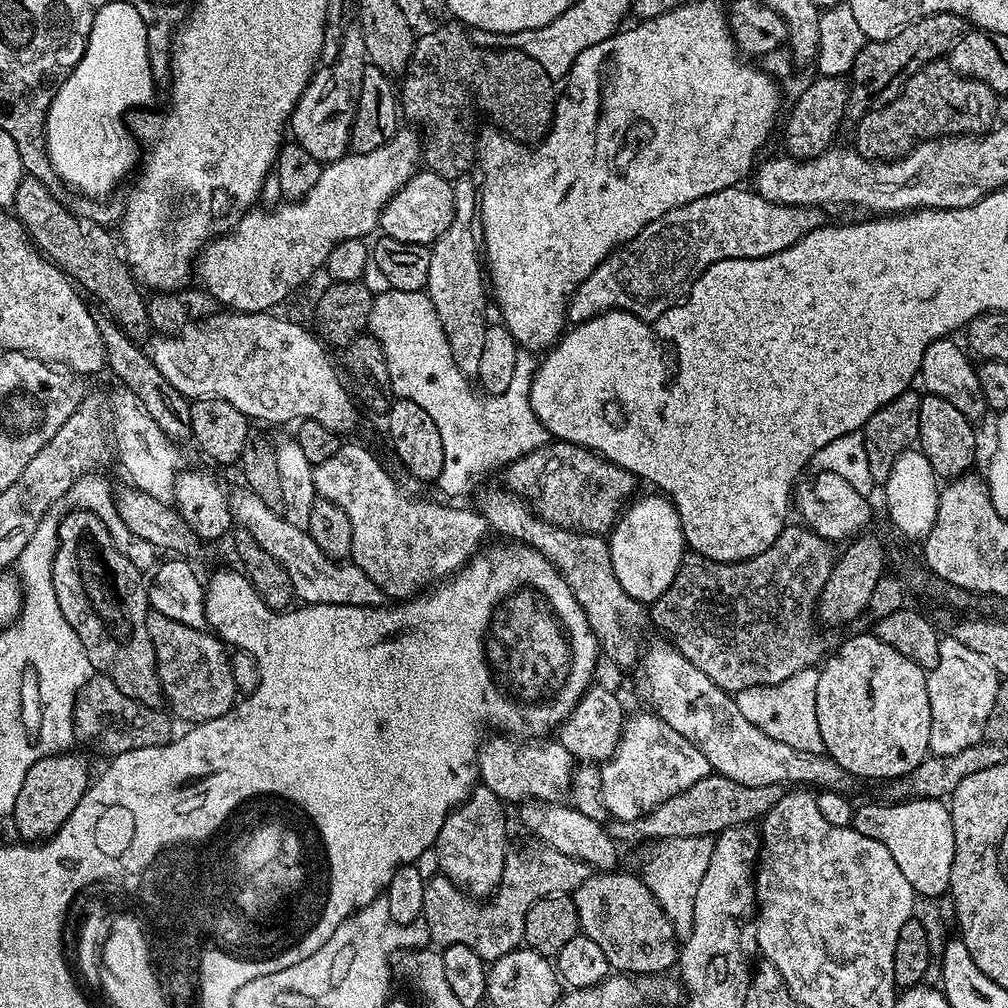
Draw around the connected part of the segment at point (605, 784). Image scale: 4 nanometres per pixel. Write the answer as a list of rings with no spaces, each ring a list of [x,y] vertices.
[[[636,716],[627,721],[624,733],[620,735],[620,744],[616,748],[616,754],[611,760],[599,765],[600,782],[602,784],[602,802],[606,802],[608,815],[612,820],[633,820],[642,818],[647,812],[653,812],[659,804],[666,802],[668,798],[674,798],[676,794],[682,794],[682,790],[690,790],[694,782],[710,775],[710,769],[706,758],[694,747],[678,730],[674,730],[666,722],[662,722],[659,716]]]

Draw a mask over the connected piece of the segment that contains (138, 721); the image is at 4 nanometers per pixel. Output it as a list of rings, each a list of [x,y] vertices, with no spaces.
[[[94,674],[82,686],[76,696],[76,705],[72,711],[72,731],[77,741],[97,744],[109,757],[122,754],[126,750],[142,750],[142,746],[162,746],[173,739],[169,713],[160,708],[151,708],[140,704],[134,698],[126,698],[110,678]]]

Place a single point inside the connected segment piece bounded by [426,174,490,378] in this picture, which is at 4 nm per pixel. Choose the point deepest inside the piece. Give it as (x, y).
(456, 282)

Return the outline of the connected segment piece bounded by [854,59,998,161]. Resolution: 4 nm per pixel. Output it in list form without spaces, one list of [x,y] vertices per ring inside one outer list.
[[[947,59],[935,60],[918,70],[904,83],[900,93],[886,105],[869,110],[856,124],[854,151],[867,160],[897,160],[916,148],[924,140],[939,140],[942,136],[979,136],[997,123],[996,100],[998,94],[974,78],[966,78],[953,70]]]

